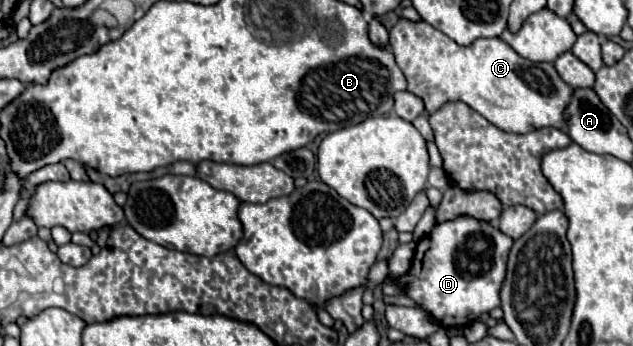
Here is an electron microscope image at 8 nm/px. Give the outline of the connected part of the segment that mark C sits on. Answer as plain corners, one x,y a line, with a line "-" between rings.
399,17
389,31
389,45
397,65
407,77
407,91
425,101
427,113
435,113
447,101
461,99
495,127
509,133
529,133
541,127
565,127
563,109
569,103
571,87
559,77
553,63
523,59
501,37
481,37
463,47
425,21

